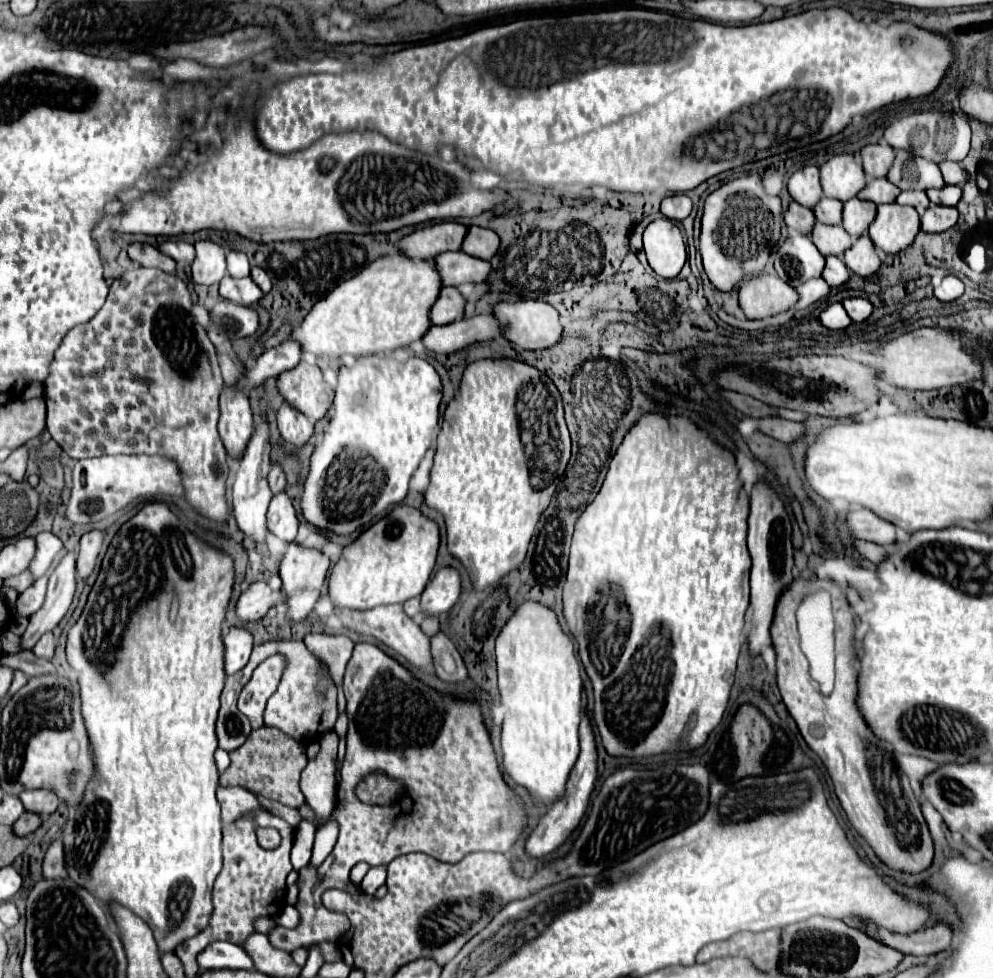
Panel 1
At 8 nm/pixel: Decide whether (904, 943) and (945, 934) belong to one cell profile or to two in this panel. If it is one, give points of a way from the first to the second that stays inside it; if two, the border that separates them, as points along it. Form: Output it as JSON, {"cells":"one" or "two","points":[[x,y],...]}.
{"cells":"one","points":[[924,939]]}

